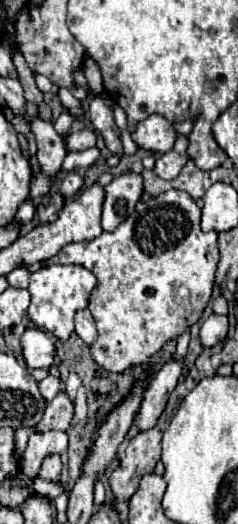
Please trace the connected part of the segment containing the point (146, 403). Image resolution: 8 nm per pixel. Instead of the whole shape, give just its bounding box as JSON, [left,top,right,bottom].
[136,360,184,430]

